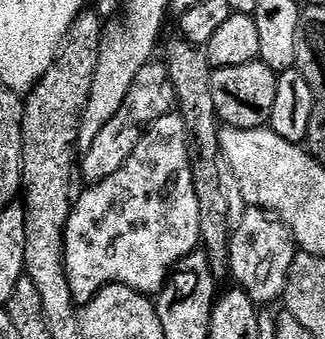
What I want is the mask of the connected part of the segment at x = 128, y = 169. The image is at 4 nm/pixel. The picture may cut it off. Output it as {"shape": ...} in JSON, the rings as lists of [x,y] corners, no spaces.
{"shape":[[[180,112],[169,113],[155,124],[148,126],[141,133],[141,142],[135,147],[131,159],[115,171],[115,175],[103,179],[98,185],[89,185],[85,190],[80,190],[79,196],[73,202],[73,210],[67,219],[65,228],[65,266],[67,267],[67,283],[71,283],[71,295],[78,306],[83,307],[103,287],[108,285],[126,285],[135,291],[146,295],[156,295],[161,292],[165,282],[169,280],[171,270],[178,265],[187,254],[194,252],[201,245],[201,211],[199,199],[196,195],[196,185],[193,182],[193,158],[191,156],[191,142],[189,134],[185,132],[185,120]]]}

